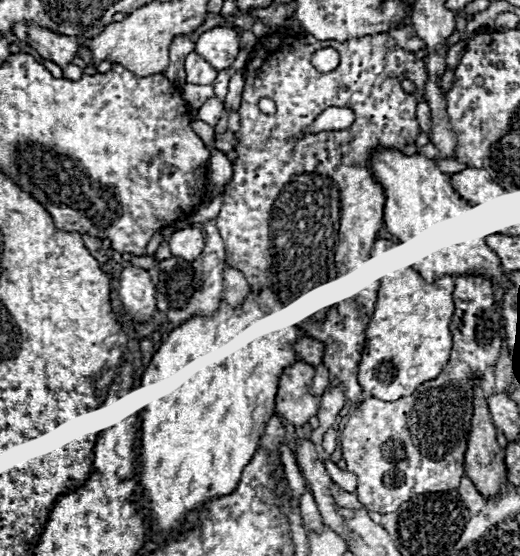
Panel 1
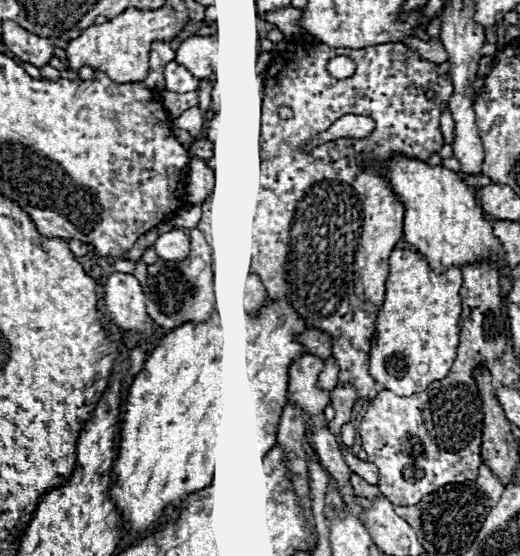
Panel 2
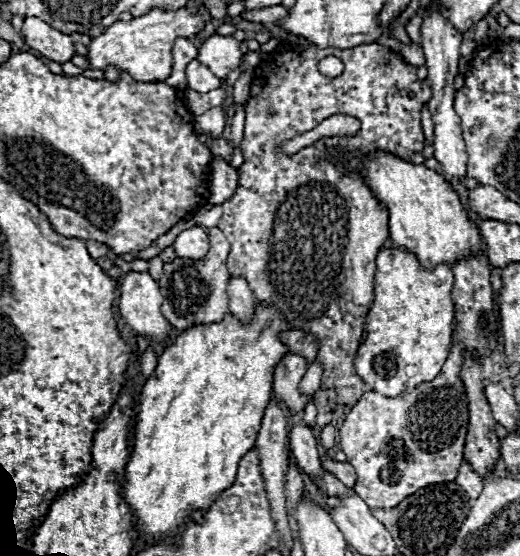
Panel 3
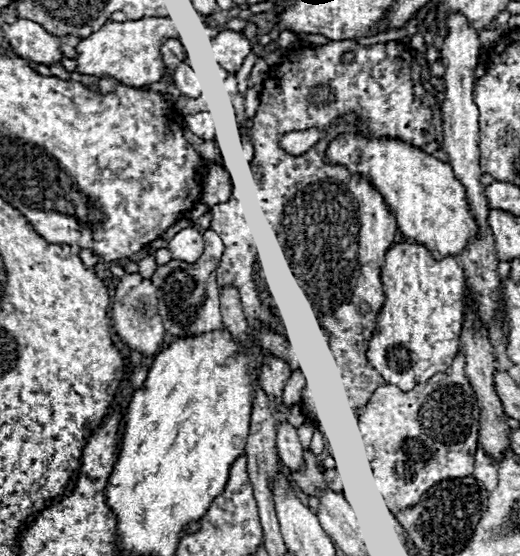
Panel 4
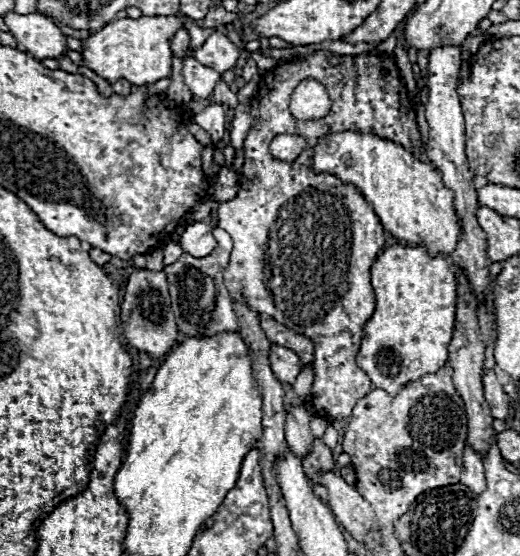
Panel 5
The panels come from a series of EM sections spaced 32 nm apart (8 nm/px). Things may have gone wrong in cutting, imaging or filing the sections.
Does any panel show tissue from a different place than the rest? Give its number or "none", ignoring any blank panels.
none

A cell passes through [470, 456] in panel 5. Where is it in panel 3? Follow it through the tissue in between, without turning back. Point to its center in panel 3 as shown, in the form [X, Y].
[471, 483]

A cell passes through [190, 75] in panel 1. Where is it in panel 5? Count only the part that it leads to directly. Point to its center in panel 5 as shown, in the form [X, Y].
[201, 80]

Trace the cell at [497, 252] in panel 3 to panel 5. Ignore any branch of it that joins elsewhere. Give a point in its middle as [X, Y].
[505, 235]

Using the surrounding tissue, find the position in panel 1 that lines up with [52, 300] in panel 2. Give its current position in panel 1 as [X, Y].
[65, 291]

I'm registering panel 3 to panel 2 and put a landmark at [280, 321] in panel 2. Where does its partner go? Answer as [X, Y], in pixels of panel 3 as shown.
[268, 322]

